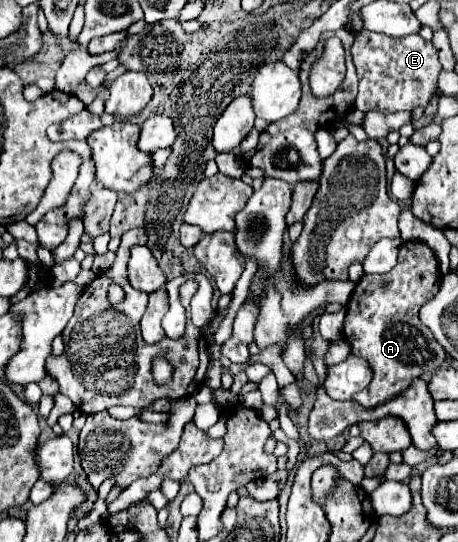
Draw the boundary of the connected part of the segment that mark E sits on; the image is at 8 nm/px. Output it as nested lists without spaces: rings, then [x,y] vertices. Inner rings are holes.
[[[359,30],[351,46],[351,56],[359,76],[359,94],[355,102],[357,110],[413,110],[417,106],[427,106],[431,96],[437,92],[437,76],[441,72],[441,62],[437,58],[435,46],[423,40],[419,34],[411,34],[405,38],[387,38],[385,34]]]

